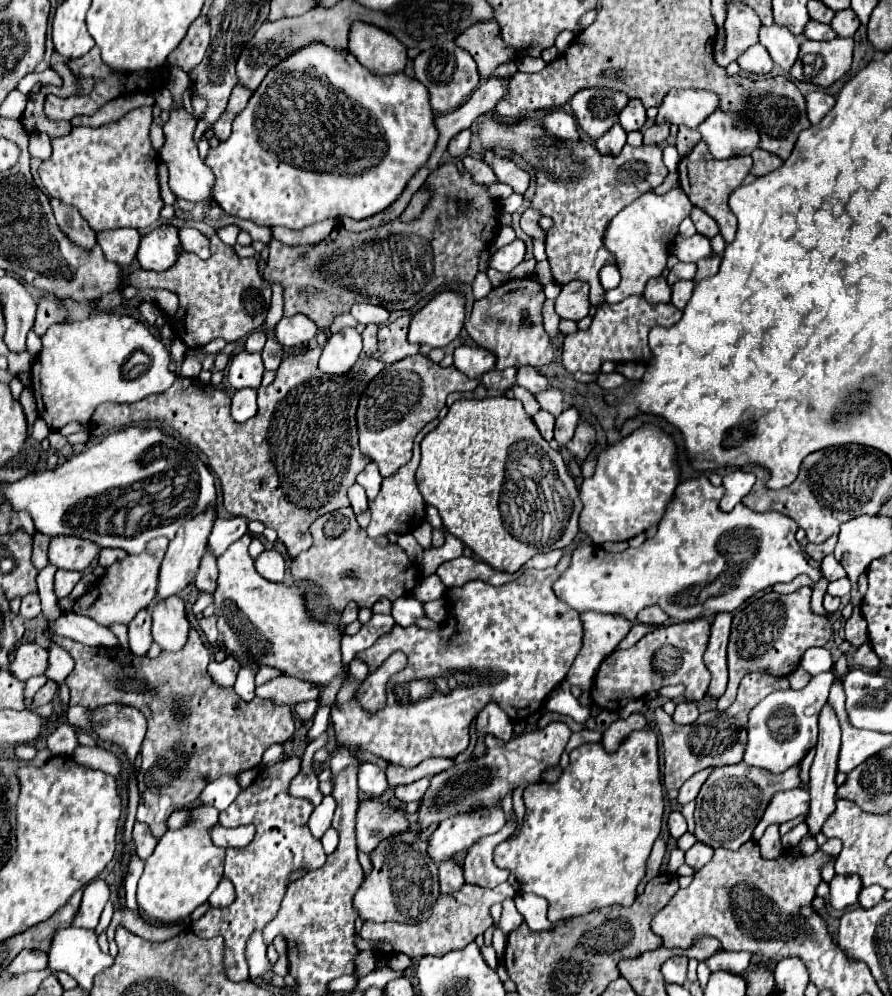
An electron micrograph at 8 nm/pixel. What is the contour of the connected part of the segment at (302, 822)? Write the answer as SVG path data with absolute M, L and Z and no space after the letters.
M292 756L270 768L262 768L256 780L244 788L224 812L220 812L220 824L226 828L236 828L240 824L254 824L256 836L246 848L226 848L224 876L228 876L236 890L236 900L226 908L208 910L198 922L192 922L192 930L200 938L224 936L226 940L226 974L230 980L246 980L246 942L252 932L262 930L280 910L290 874L304 870L312 872L322 868L326 862L326 852L322 842L310 834L308 818L314 806L308 800L292 798L288 794L290 780L300 770L300 758Z

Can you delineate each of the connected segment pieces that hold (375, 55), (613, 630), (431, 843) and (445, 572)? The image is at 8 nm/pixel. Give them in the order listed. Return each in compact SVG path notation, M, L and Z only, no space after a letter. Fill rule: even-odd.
M352 22L348 50L376 74L394 74L406 66L406 46L374 24Z
M584 612L580 618L584 622L584 646L576 656L566 680L572 686L580 686L582 692L590 692L598 666L608 654L614 652L632 624L622 620L622 616L602 616L598 612Z
M502 808L486 812L486 816L454 816L444 820L428 840L428 856L438 864L452 860L460 852L468 852L480 838L502 830L504 824Z
M460 556L460 558L456 558L456 560L444 562L444 564L436 570L436 574L440 576L440 580L444 582L446 588L456 588L456 586L464 586L464 584L470 582L470 580L484 580L484 582L488 582L488 584L500 586L500 584L506 584L506 582L516 580L524 570L526 570L526 568L522 567L514 574L499 572L496 568L488 566L486 562Z

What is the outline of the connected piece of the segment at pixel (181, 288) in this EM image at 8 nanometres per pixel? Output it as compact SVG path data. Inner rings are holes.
M216 234L210 238L210 258L200 260L190 252L182 252L178 262L164 272L136 270L128 282L134 288L166 288L180 298L180 308L174 314L174 332L188 348L200 348L214 338L236 342L258 330L270 306L270 288L258 274L254 258L240 258L234 246L224 244Z

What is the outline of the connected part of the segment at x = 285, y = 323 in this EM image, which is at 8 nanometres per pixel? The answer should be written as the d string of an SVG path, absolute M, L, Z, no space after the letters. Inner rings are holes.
M298 314L292 318L282 318L276 324L276 340L286 348L310 342L316 336L316 332L318 332L318 328L316 328L314 320L310 320L304 314Z

